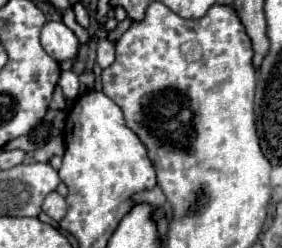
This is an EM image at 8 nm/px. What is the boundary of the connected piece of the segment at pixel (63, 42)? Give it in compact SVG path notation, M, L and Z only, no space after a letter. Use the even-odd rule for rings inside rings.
M46 22L40 34L40 42L56 62L74 58L80 48L76 34L64 22Z

